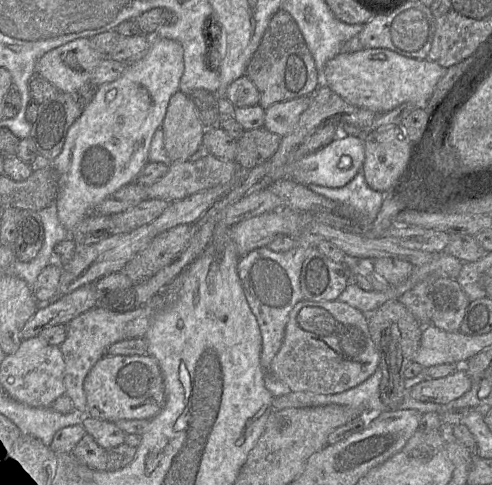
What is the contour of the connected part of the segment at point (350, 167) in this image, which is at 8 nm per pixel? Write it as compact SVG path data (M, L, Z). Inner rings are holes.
M340 132L338 137L319 150L307 154L293 163L291 179L305 186L317 184L327 187L343 187L362 170L365 160L363 137Z

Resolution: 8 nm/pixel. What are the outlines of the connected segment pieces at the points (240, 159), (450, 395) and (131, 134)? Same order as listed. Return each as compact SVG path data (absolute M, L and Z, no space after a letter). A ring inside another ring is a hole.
M265 127L245 130L237 141L235 161L241 169L251 169L269 158L279 148L281 136L270 132Z
M459 366L448 376L420 382L408 393L418 401L445 405L468 392L470 387L471 380L467 372L463 366Z
M152 37L146 55L135 63L127 65L115 81L95 88L95 96L83 108L81 116L69 128L61 153L52 161L58 173L58 194L55 201L60 223L69 232L92 213L104 199L130 184L149 163L149 150L153 136L161 128L169 100L179 90L184 72L182 45L171 39Z

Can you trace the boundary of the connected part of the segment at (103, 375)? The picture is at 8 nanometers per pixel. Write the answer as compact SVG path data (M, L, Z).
M142 355L102 356L84 380L88 414L110 421L120 419L152 419L163 408L165 384L162 371L155 358Z

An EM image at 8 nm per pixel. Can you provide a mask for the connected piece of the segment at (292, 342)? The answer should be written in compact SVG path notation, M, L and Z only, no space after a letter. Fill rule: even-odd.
M300 300L290 311L282 345L271 361L268 373L286 384L292 392L332 395L354 388L379 368L379 353L371 338L367 316L340 300Z

